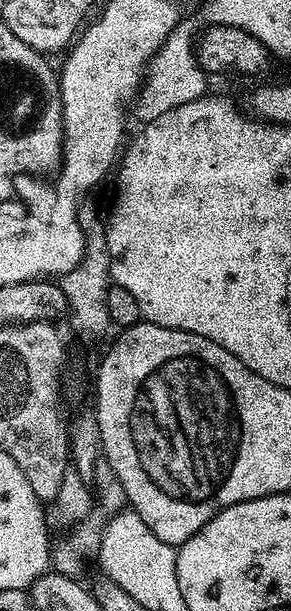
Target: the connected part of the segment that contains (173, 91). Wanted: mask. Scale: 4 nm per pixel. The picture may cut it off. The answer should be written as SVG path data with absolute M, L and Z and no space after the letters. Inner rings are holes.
M188 20L182 21L172 32L169 38L161 46L161 50L155 53L150 60L143 86L140 90L140 106L136 110L136 116L147 124L166 114L168 110L175 109L187 102L198 100L207 91L206 73L198 64L197 51L194 45L194 33Z

